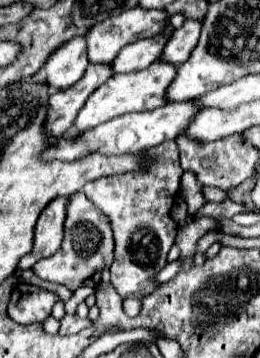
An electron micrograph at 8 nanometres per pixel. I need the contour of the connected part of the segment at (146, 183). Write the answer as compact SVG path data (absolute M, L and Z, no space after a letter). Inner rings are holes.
M165 141L159 147L149 149L147 153L147 171L101 177L89 181L83 187L87 199L93 201L111 221L115 235L115 261L109 267L109 271L111 285L117 289L121 297L129 297L133 293L147 295L155 289L155 285L149 283L149 277L153 277L165 267L169 247L173 245L177 233L177 225L169 215L183 175L177 145L175 141Z

